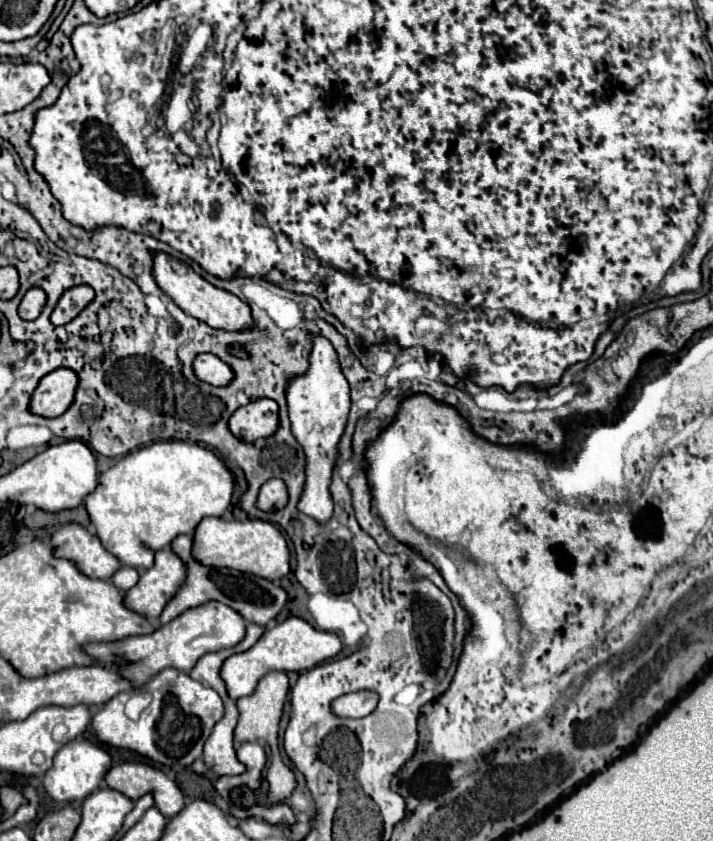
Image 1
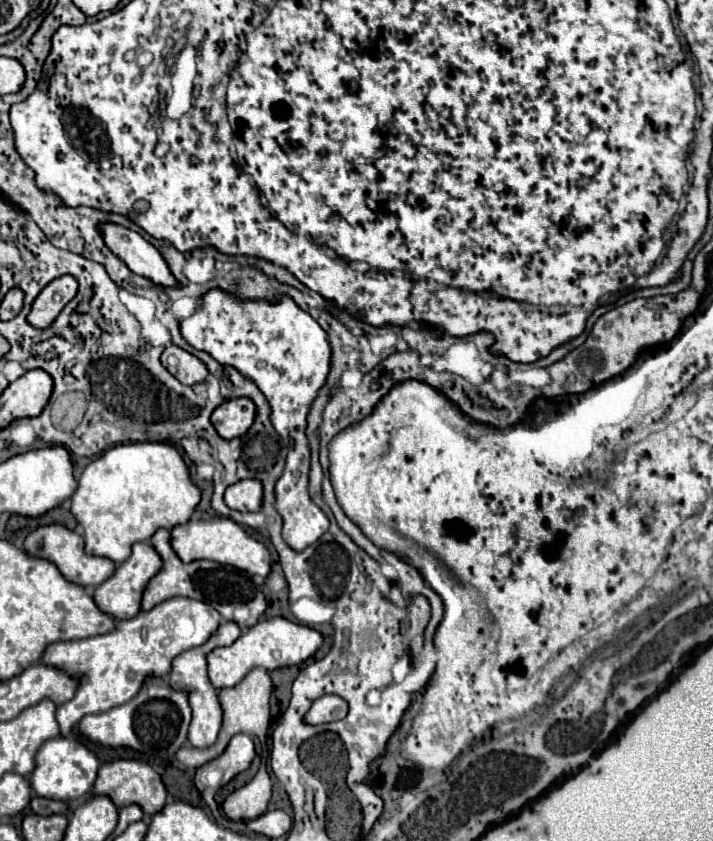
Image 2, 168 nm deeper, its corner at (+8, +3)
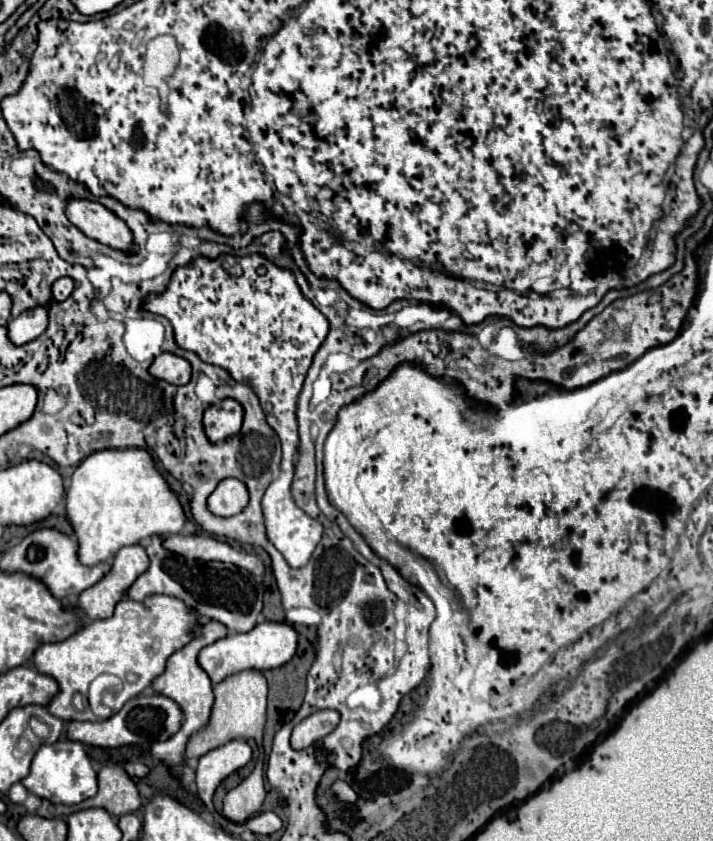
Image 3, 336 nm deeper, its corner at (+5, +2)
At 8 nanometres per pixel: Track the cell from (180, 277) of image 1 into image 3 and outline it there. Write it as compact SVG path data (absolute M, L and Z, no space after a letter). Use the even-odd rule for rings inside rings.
M68 198L66 216L78 230L102 244L118 250L132 250L134 246L132 232L126 228L126 224L100 202L86 198Z

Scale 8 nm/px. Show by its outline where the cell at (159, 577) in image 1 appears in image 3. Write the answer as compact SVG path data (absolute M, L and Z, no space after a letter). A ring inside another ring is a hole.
M140 544L124 546L116 552L110 572L104 574L100 582L86 588L78 600L76 608L90 620L110 618L114 604L126 596L126 588L146 572L146 550Z

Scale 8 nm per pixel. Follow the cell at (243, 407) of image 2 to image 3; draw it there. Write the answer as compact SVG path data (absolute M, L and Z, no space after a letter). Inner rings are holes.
M220 400L204 410L204 432L206 438L216 444L228 436L234 436L240 432L242 426L242 406L236 400Z

